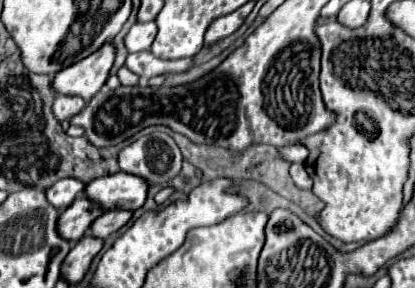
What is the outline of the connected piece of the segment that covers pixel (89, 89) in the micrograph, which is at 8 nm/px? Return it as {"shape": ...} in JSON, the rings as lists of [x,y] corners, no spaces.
{"shape":[[[105,43],[105,47],[93,53],[93,57],[87,57],[85,61],[79,61],[77,65],[71,65],[69,69],[57,73],[51,83],[53,91],[59,95],[83,97],[85,101],[89,101],[105,85],[113,59],[115,49],[111,43]]]}

